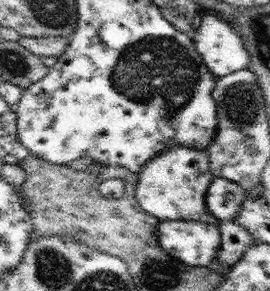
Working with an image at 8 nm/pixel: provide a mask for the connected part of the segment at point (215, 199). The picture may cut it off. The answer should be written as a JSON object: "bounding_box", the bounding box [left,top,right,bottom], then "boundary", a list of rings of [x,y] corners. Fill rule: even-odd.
{"bounding_box":[206,177,247,221],"boundary":[[[214,177],[213,184],[210,184],[206,193],[206,208],[220,221],[232,220],[247,197],[244,188],[238,184]]]}

